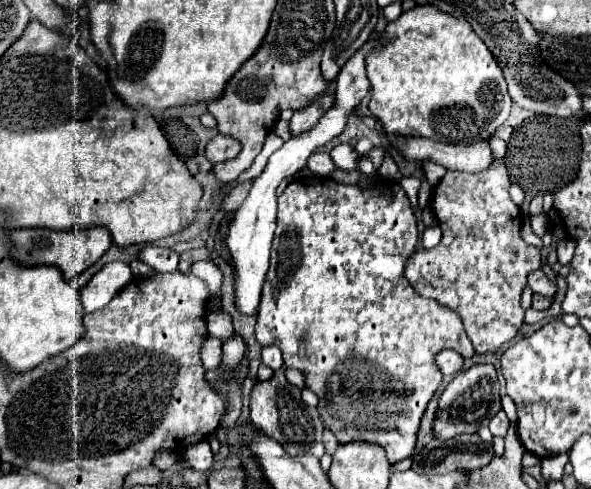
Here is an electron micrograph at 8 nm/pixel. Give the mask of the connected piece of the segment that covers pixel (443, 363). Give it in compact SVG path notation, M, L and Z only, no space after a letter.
M442 351L442 355L438 355L438 367L444 375L458 375L464 367L464 357L456 351Z

